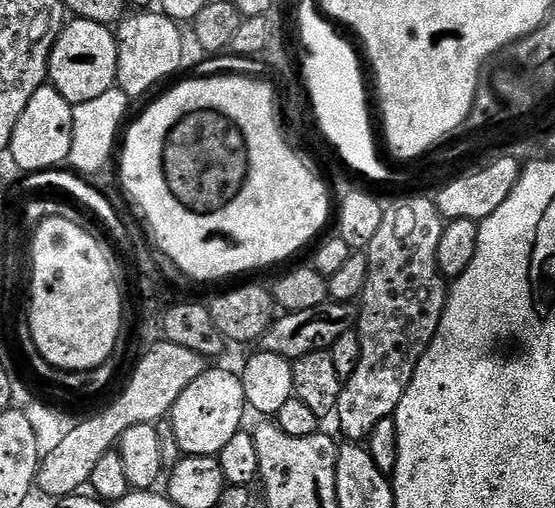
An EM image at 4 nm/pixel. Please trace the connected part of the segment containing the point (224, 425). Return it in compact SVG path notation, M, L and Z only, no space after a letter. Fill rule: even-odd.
M205 368L204 373L198 375L198 379L194 379L194 383L190 383L186 391L182 391L182 395L178 395L170 414L181 454L190 457L216 457L222 447L226 447L226 443L230 443L230 439L241 432L243 425L240 424L244 421L244 413L246 414L246 402L239 376L228 369Z

